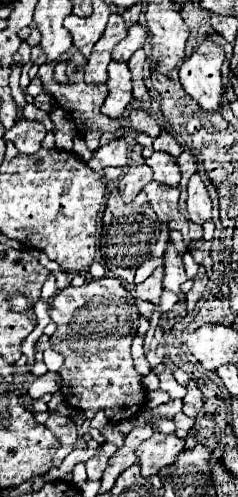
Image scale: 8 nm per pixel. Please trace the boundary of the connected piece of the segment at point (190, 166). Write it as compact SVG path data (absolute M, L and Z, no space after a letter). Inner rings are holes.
M184 151L184 153L182 153L176 161L178 161L180 171L182 171L182 181L180 181L178 189L180 189L180 193L182 193L182 195L186 195L186 185L188 185L188 179L196 173L196 159L192 157L192 153L190 153L190 151Z

